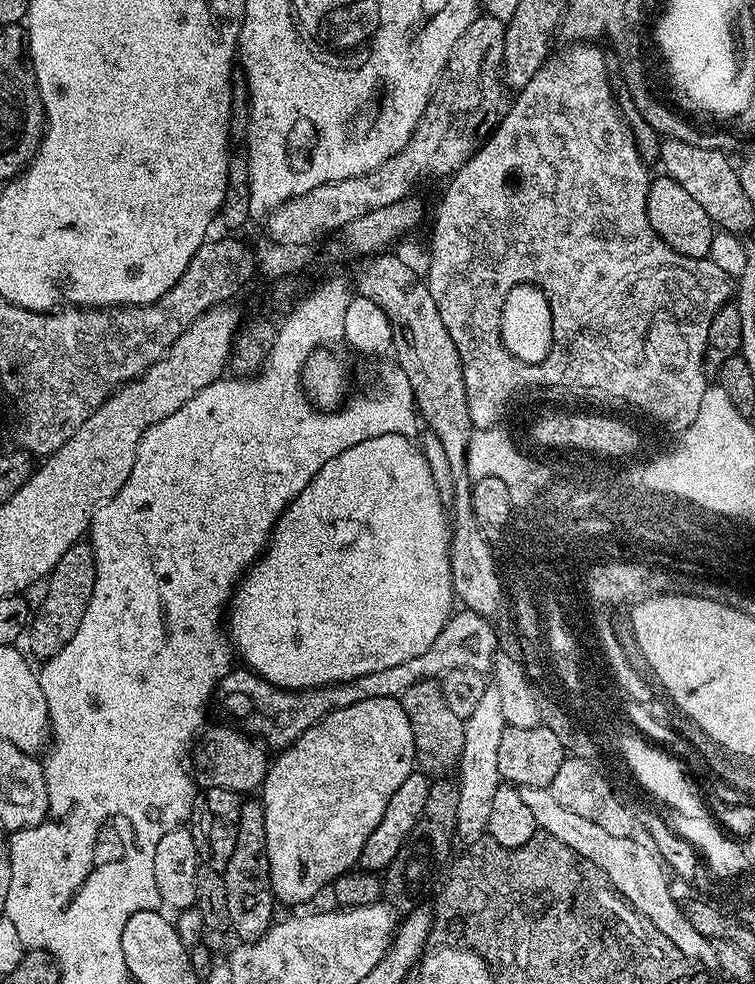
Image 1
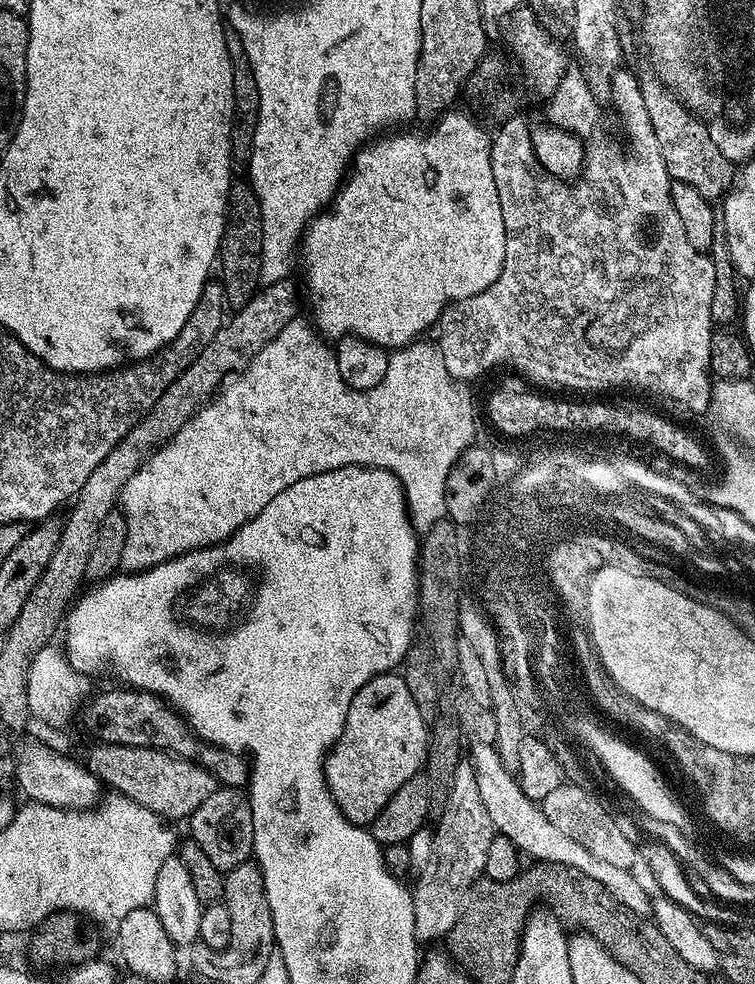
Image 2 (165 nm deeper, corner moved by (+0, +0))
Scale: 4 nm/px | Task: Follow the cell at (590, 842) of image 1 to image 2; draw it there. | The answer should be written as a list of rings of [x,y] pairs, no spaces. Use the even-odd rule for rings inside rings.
[[[495,747],[471,749],[474,775],[478,782],[478,798],[482,798],[482,806],[486,806],[486,814],[490,816],[493,829],[516,845],[525,857],[533,856],[533,861],[547,864],[570,866],[598,882],[614,899],[632,913],[633,917],[647,917],[650,912],[650,892],[636,881],[635,871],[619,868],[610,862],[602,862],[586,846],[574,842],[574,838],[566,838],[562,830],[557,830],[546,818],[543,807],[537,801],[526,798],[522,790],[518,790],[514,777],[506,774],[506,768],[500,761]]]

